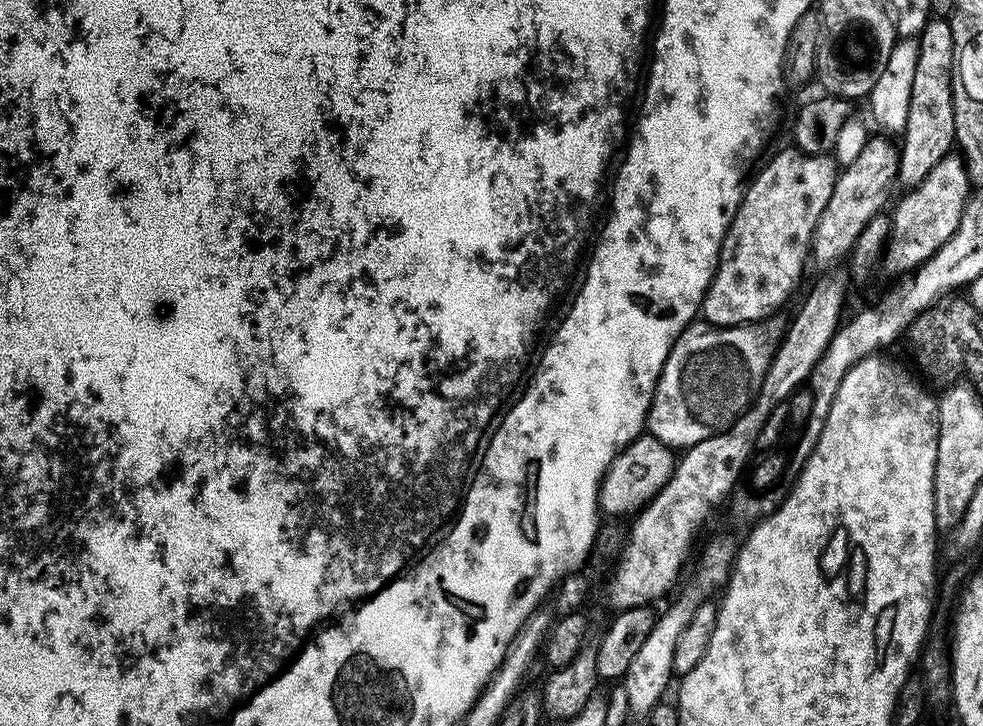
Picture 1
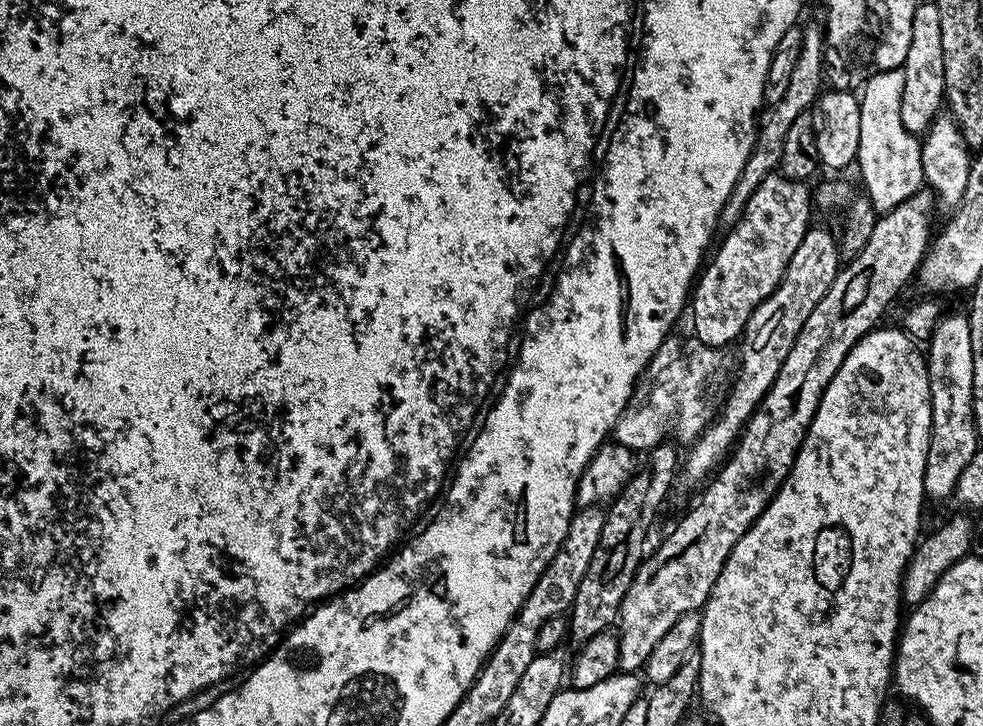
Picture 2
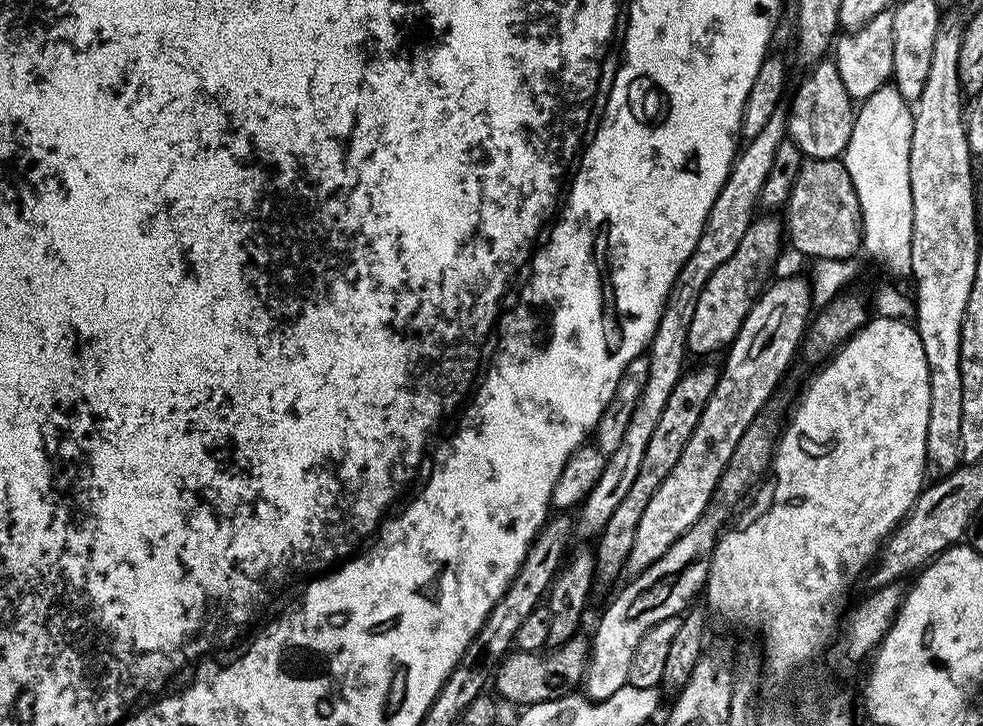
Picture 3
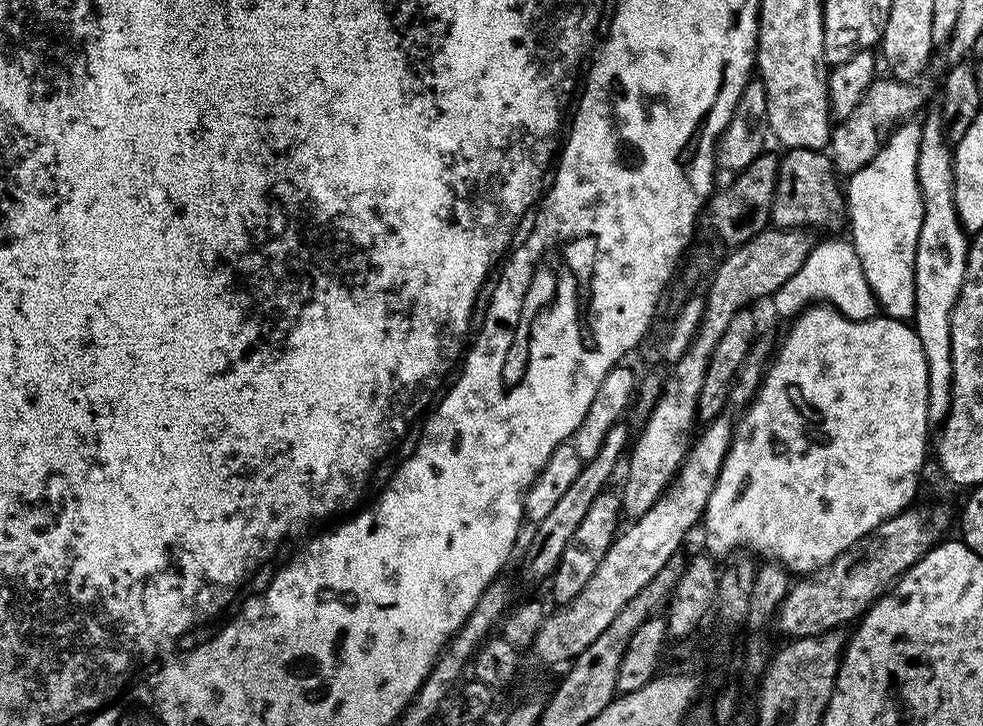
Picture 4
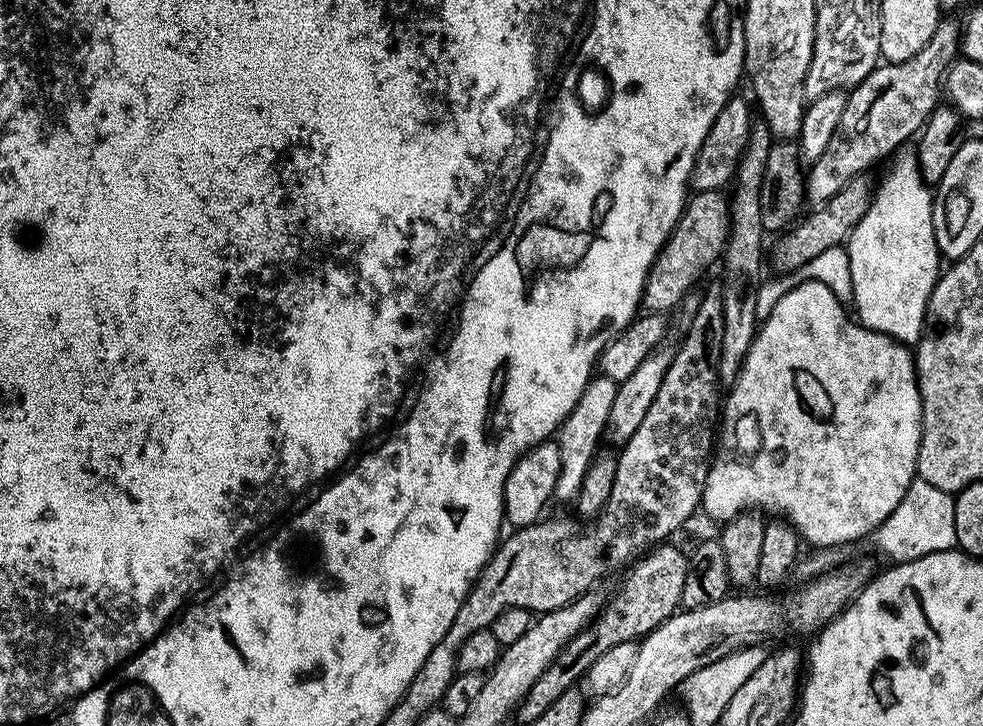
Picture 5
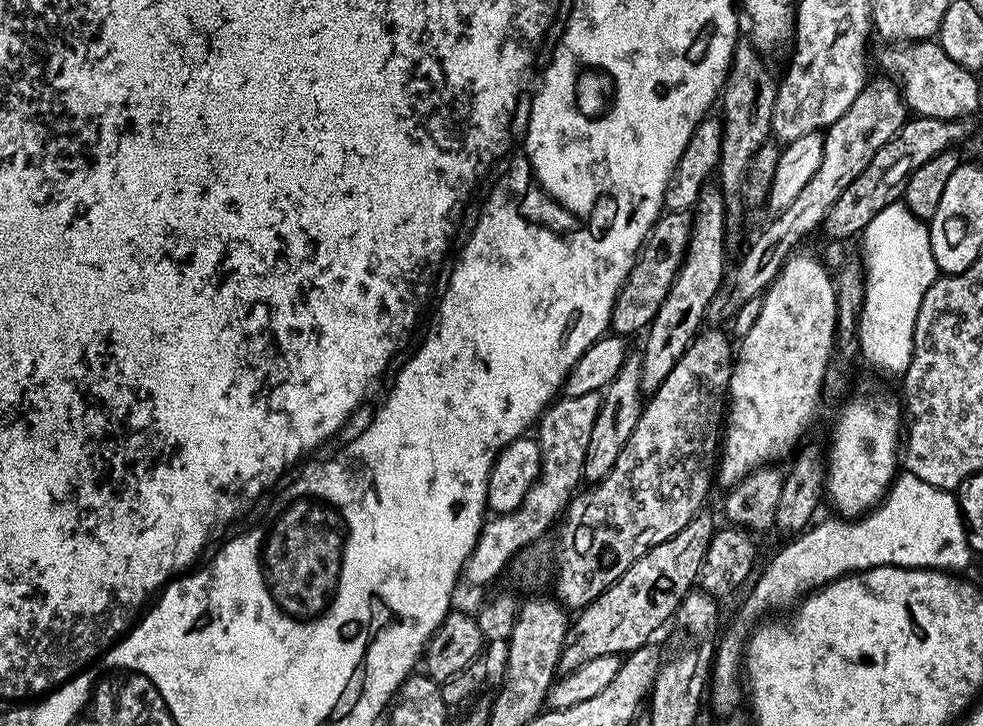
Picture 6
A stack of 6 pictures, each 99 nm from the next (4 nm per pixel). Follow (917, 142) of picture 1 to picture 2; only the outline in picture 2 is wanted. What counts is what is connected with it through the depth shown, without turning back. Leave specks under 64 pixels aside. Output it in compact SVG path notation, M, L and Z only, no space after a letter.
M922 2L914 10L914 30L910 38L910 50L906 53L903 66L904 85L902 86L902 126L913 134L923 134L941 115L945 107L944 98L944 59L942 58L942 14L934 2Z

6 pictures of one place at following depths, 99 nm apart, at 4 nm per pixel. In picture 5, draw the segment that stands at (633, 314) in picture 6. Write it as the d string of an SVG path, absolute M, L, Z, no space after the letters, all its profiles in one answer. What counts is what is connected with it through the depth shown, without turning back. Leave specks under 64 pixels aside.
M723 191L696 192L685 203L684 213L678 218L672 233L664 248L656 256L652 269L644 283L643 307L648 312L668 314L683 301L684 297L693 291L692 288L700 275L711 266L715 260L719 261L724 255L724 247L728 241L728 227L732 219L728 213L730 200Z

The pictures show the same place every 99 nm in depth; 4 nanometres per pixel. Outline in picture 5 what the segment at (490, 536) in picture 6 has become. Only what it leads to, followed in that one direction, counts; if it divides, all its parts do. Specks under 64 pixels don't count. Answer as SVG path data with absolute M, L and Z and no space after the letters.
M603 374L593 375L588 381L586 390L582 390L582 398L570 410L570 414L560 423L560 427L554 437L558 446L558 454L562 454L562 470L556 483L555 499L575 501L576 492L582 486L582 478L586 478L586 470L596 457L598 449L604 440L604 427L610 418L610 410L614 407L614 394L617 381Z

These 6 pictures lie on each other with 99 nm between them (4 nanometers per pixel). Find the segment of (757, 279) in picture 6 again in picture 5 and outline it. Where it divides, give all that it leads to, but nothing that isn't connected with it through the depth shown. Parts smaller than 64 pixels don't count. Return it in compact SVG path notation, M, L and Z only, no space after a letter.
M941 19L938 30L934 30L934 38L930 38L930 42L926 42L926 46L922 46L922 50L918 50L914 58L897 64L881 63L872 69L871 74L861 84L857 84L847 93L848 101L842 110L842 118L830 138L830 146L826 146L826 150L822 150L822 154L817 160L811 161L807 169L806 200L809 205L819 206L830 198L834 198L834 194L838 194L854 177L872 170L868 168L874 167L879 160L887 161L893 153L907 145L904 143L912 135L913 139L923 129L928 123L929 114L933 112L937 104L941 103L942 77L947 73L952 61L961 55L961 31L962 24L959 19Z

